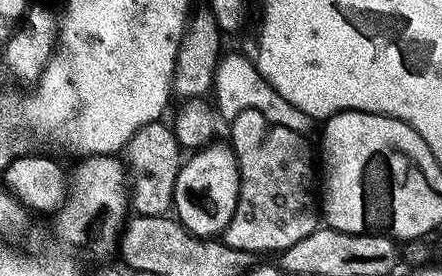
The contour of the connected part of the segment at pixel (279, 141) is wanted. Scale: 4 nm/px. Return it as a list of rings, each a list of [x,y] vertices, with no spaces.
[[[249,109],[248,111],[240,111],[240,115],[236,115],[229,122],[230,125],[230,137],[228,136],[229,144],[234,147],[234,154],[238,160],[238,170],[240,171],[240,195],[238,196],[238,202],[236,203],[236,211],[232,215],[232,219],[228,223],[226,232],[224,234],[224,241],[232,248],[239,248],[240,251],[256,252],[261,255],[267,255],[267,253],[277,254],[279,251],[286,250],[294,243],[299,243],[300,239],[304,239],[311,232],[317,229],[320,225],[320,201],[316,196],[316,177],[314,181],[314,165],[316,169],[316,157],[310,154],[310,145],[303,134],[296,131],[288,131],[288,127],[280,127],[274,125],[264,116],[260,111],[255,109]]]

